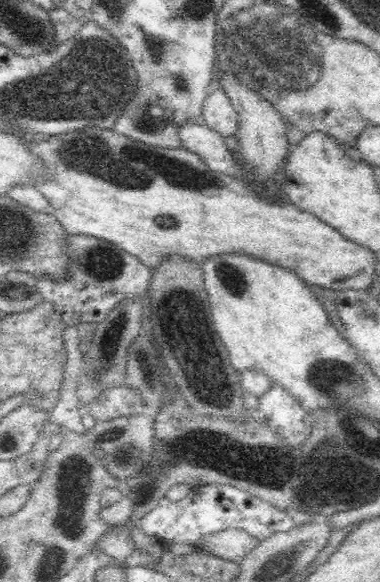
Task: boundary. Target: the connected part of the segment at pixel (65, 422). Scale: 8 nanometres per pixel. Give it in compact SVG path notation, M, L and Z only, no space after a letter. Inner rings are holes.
M77 324L67 326L63 330L63 342L67 348L67 362L65 362L65 372L63 372L63 384L59 390L59 402L57 406L47 412L45 416L45 424L57 424L65 430L73 430L73 432L87 432L83 422L81 422L81 414L79 414L79 398L77 398L77 380L81 374L81 366L83 366L83 354L79 350L79 328Z

